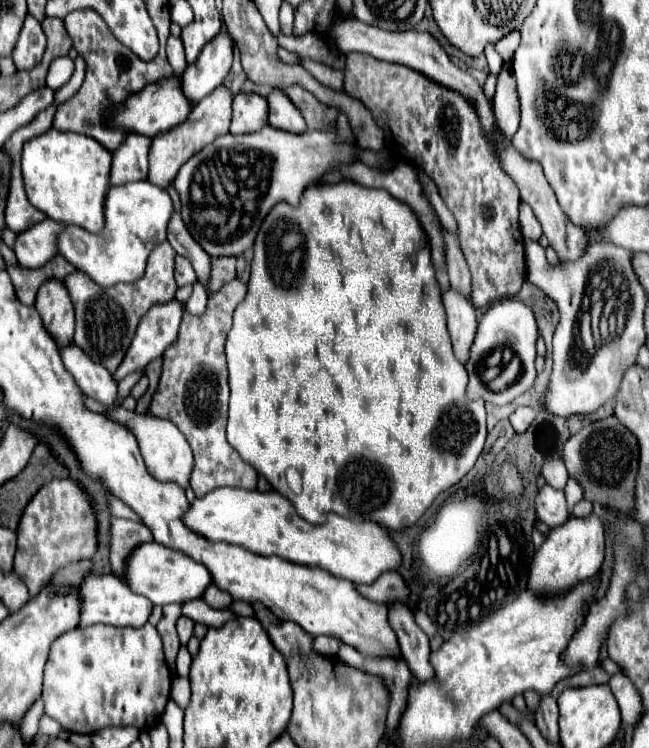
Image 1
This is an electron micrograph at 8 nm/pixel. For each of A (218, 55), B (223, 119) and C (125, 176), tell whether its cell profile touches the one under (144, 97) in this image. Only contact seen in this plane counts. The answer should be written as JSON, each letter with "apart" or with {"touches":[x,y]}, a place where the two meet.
{"A":{"touches":[184,92]},"B":{"touches":[178,124]},"C":{"touches":[140,134]}}

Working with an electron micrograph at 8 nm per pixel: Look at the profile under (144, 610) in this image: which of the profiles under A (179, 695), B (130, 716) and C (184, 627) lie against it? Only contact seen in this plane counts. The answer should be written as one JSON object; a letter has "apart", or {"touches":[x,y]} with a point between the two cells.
{"A":"apart","B":{"touches":[113,625]},"C":"apart"}

